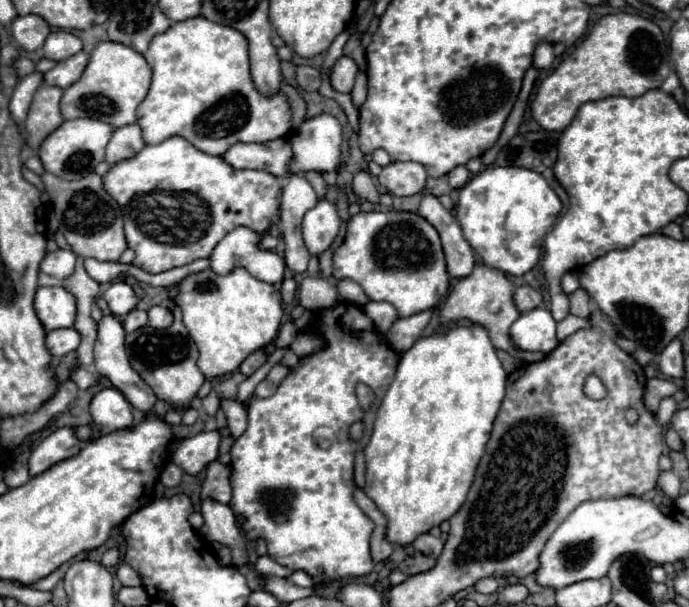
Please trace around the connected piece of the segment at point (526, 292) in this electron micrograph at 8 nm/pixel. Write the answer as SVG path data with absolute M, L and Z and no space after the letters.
M520 286L514 290L514 304L520 312L528 312L534 310L536 306L542 306L542 296L538 290L530 286Z

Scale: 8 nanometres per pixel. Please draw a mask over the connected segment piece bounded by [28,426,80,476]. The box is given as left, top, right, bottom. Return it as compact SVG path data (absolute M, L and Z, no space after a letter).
M64 426L54 430L50 436L46 436L34 450L30 456L30 464L28 464L28 472L32 476L46 472L50 466L54 466L56 462L64 460L64 458L72 458L80 452L80 440L74 432L72 426Z

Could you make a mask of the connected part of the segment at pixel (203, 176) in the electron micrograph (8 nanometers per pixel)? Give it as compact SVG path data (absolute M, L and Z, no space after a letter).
M172 136L160 144L144 146L136 158L112 166L104 176L104 190L108 190L108 194L112 194L120 204L126 242L136 254L132 264L152 274L190 264L198 258L208 258L214 246L238 226L264 234L280 218L282 186L276 176L262 170L236 170L224 158L204 154L182 136Z

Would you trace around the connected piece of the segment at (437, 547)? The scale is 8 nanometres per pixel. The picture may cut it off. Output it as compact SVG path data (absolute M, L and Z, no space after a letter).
M422 534L420 538L416 538L416 542L412 544L416 550L420 550L422 554L428 554L428 556L434 556L438 558L440 552L442 552L442 546L444 542L432 534Z

